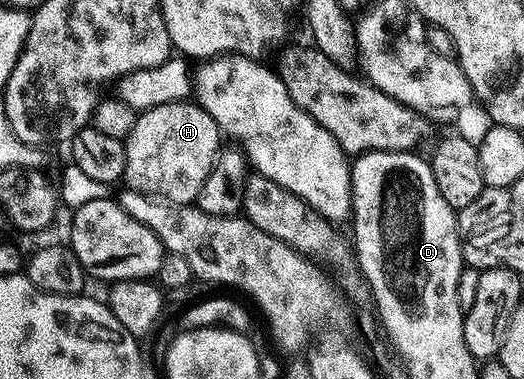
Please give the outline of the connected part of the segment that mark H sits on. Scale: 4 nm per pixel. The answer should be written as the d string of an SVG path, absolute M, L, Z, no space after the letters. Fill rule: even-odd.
M196 102L155 105L155 109L147 109L138 114L135 129L131 129L131 133L123 141L127 153L124 182L132 190L154 197L164 197L173 205L192 204L199 189L203 189L203 181L207 181L207 173L211 173L215 165L218 151L222 150L221 139L223 140L223 132L217 122L198 107Z

